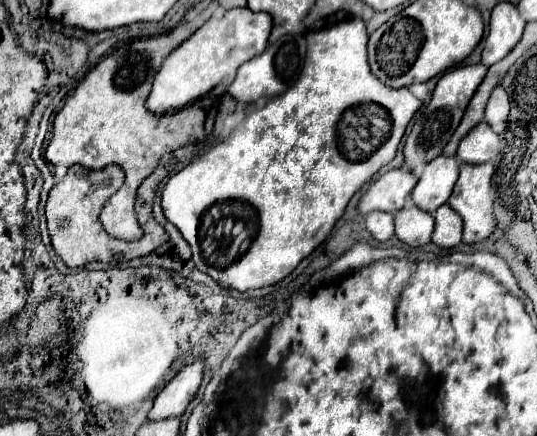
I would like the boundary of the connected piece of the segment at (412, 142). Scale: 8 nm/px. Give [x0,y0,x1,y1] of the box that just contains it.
[404,63,488,169]

